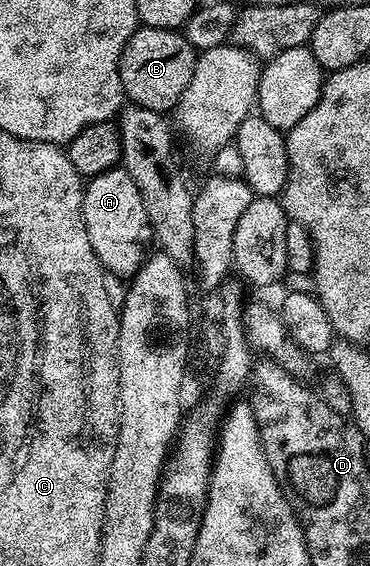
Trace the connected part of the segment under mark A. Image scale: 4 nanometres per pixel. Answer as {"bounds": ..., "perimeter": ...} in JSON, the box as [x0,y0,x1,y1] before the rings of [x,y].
{"bounds":[83,168,153,280],"perimeter":[[[114,168],[97,174],[84,183],[83,220],[91,248],[110,275],[118,274],[122,280],[137,273],[147,257],[145,245],[150,245],[153,229],[149,227],[147,208],[135,180],[123,168]]]}

